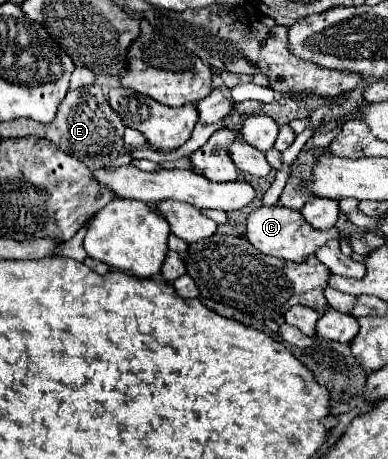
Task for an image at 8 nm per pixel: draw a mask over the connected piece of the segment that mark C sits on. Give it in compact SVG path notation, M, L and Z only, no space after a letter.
M273 205L273 207L259 207L257 211L253 211L247 219L247 239L253 247L257 247L263 255L273 255L285 261L293 261L293 263L303 263L309 255L313 255L319 247L323 247L327 241L331 239L339 239L341 241L341 231L339 229L327 229L327 231L319 231L309 227L309 223L303 219L303 215L299 211L281 207L281 205Z

